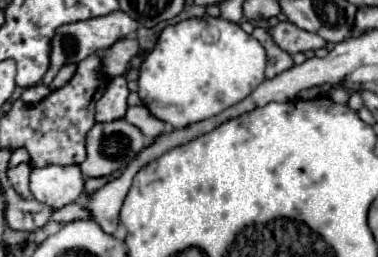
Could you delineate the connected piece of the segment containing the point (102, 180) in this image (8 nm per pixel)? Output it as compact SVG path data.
M120 171L114 173L114 175L108 175L108 177L90 177L90 179L86 179L86 183L84 183L84 195L90 197L94 191L98 191L102 185L106 185L108 181L112 181L118 175L120 175Z

